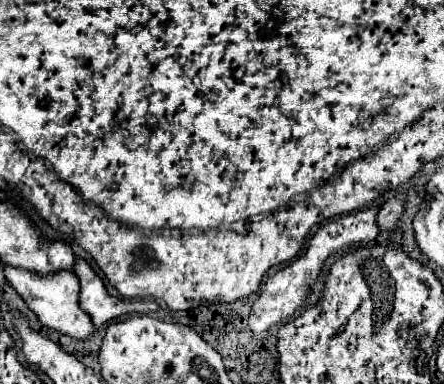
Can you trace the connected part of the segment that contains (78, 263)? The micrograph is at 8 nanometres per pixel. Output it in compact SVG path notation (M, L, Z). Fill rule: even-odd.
M75 257L73 273L81 285L79 307L83 307L83 311L91 317L95 327L109 323L123 315L135 315L135 313L147 315L147 313L157 311L155 301L125 301L125 299L115 301L115 297L107 293L99 275L81 257Z

